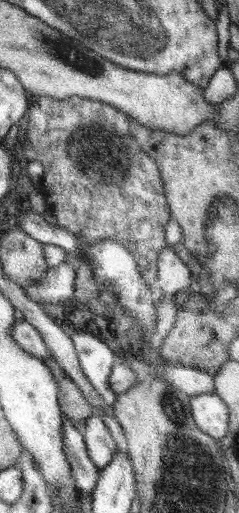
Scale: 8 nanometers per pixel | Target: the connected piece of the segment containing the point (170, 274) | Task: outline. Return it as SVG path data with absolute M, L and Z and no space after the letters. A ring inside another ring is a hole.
M173 247L164 248L157 261L157 285L161 287L166 298L173 298L179 290L195 289L198 281L194 279L187 265L179 259Z

